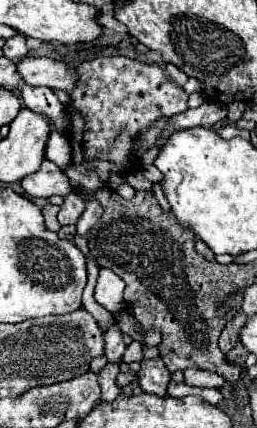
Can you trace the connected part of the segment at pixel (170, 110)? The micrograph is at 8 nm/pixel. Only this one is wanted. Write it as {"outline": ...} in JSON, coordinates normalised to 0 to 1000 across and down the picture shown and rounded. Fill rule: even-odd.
{"outline":[[[370,133],[315,147],[300,171],[307,199],[268,217],[276,245],[261,245],[261,269],[276,273],[268,329],[284,339],[284,386],[261,390],[253,404],[276,432],[331,446],[354,465],[300,516],[300,549],[339,554],[339,540],[401,502],[401,484],[370,470],[362,451],[416,432],[424,404],[494,404],[518,390],[510,325],[611,273],[720,259],[735,222],[712,203],[673,199],[611,152],[564,152],[494,133]]]}

